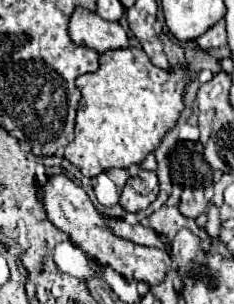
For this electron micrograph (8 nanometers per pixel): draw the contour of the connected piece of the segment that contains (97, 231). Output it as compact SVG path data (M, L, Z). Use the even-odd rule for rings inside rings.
M65 174L47 176L47 182L37 186L37 196L45 206L47 218L59 230L63 230L93 260L97 260L101 264L109 264L113 270L117 270L127 280L137 280L137 282L143 280L149 286L157 286L157 284L163 282L163 278L171 270L169 252L165 252L161 248L143 248L143 246L137 246L137 244L133 244L133 242L129 242L125 238L115 236L107 228L105 218L97 212L97 208L93 206L93 202L85 194L85 190L81 186L77 186L75 182L71 182Z

